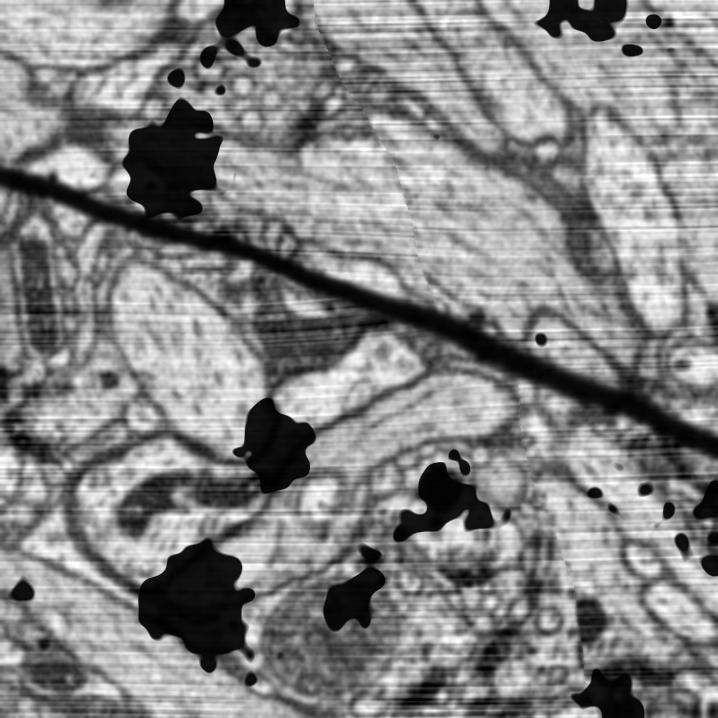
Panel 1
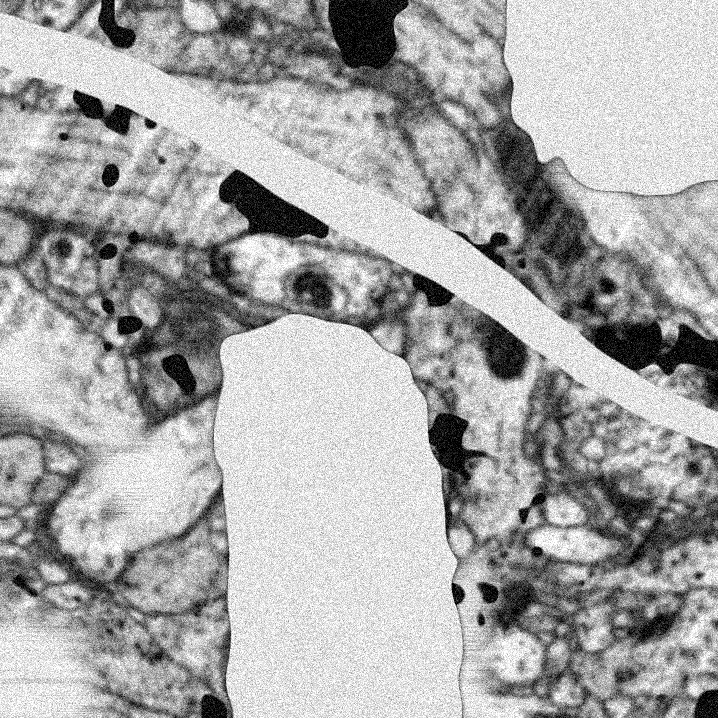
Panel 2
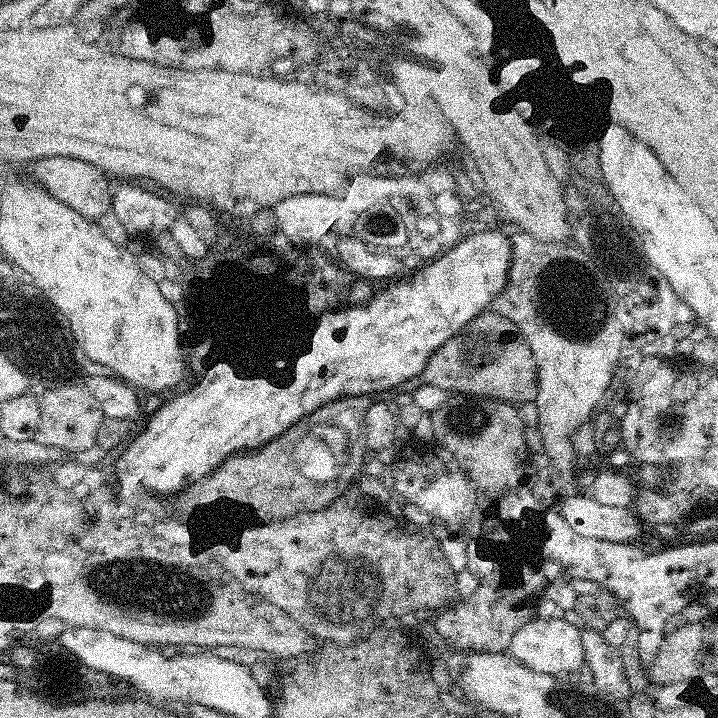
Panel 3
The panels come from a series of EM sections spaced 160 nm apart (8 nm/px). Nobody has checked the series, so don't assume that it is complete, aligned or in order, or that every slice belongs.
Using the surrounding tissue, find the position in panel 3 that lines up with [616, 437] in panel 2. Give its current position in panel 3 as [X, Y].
[685, 421]

